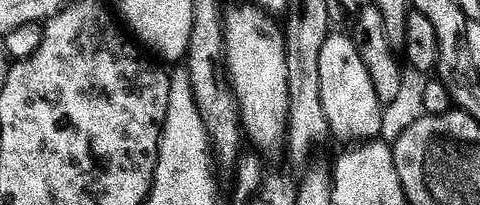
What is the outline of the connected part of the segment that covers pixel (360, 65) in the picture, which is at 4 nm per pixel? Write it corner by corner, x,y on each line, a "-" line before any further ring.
338,31
331,32
330,38
320,47
320,103
324,107
326,123
331,134
335,133
346,143
365,143
381,138
382,113
384,107
380,99
376,99
376,87
372,87
372,78
368,75
368,67
364,67
364,59
360,59
360,51
356,47
353,36
346,37

